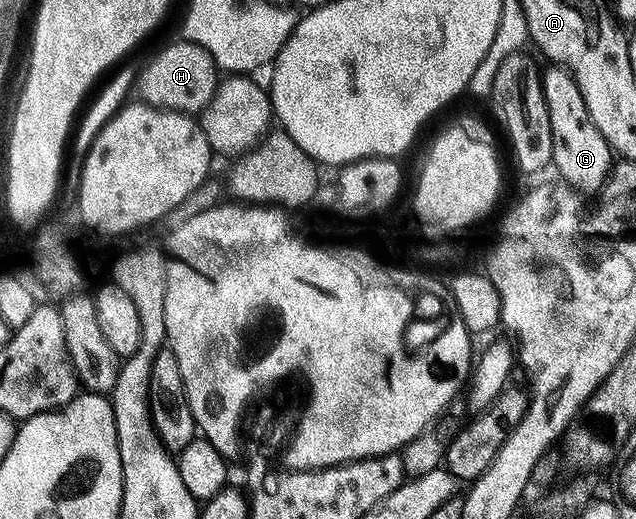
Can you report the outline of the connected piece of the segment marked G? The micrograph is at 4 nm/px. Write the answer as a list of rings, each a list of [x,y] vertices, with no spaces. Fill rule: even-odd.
[[[551,64],[542,71],[542,75],[550,132],[553,135],[553,170],[559,173],[556,175],[568,186],[574,187],[584,196],[592,196],[591,194],[606,187],[613,165],[612,148],[593,124],[584,97],[572,74],[562,66]]]

